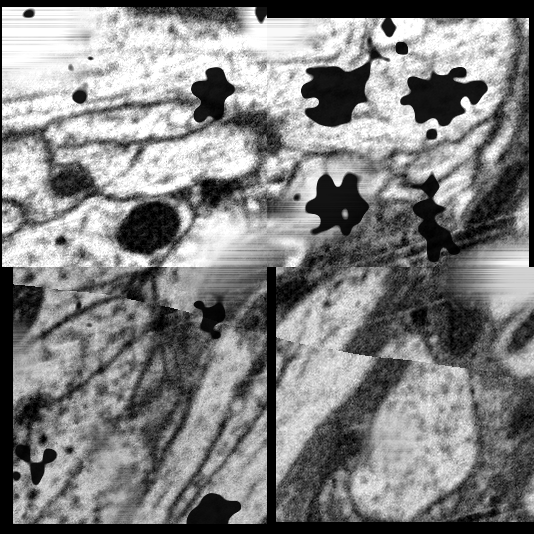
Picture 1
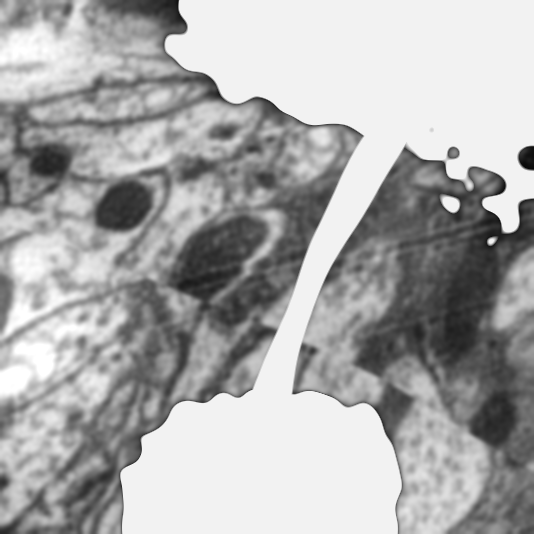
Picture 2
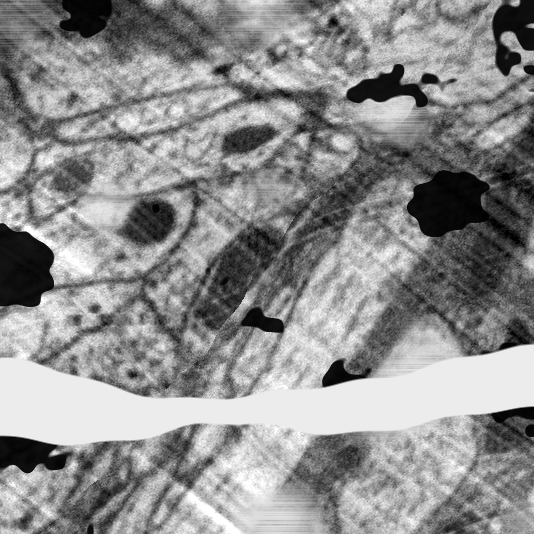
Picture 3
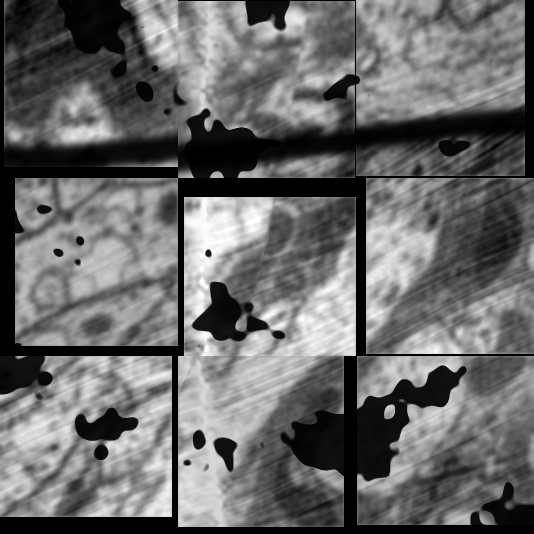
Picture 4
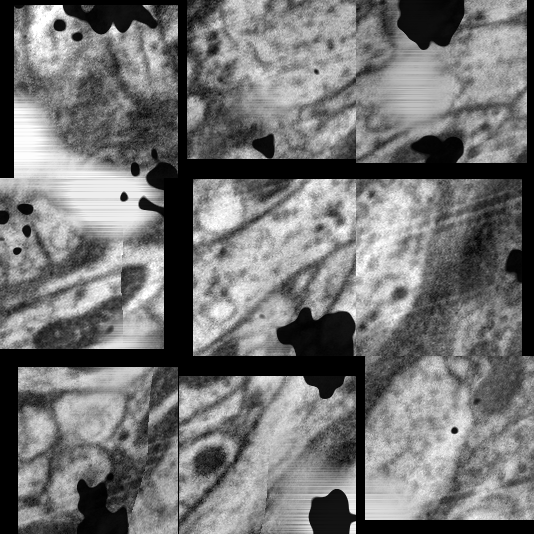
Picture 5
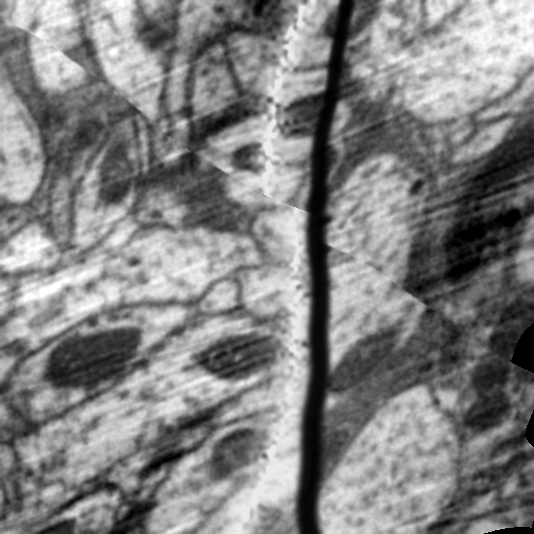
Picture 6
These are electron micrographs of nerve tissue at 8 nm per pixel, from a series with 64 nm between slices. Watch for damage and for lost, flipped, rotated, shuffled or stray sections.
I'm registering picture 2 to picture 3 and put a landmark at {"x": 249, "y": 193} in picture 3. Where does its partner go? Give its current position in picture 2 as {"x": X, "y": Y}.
{"x": 223, "y": 186}

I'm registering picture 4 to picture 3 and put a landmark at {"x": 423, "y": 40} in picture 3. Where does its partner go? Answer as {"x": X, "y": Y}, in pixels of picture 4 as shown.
{"x": 431, "y": 40}

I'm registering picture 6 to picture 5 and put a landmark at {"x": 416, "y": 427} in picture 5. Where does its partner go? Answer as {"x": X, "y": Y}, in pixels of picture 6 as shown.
{"x": 400, "y": 453}

